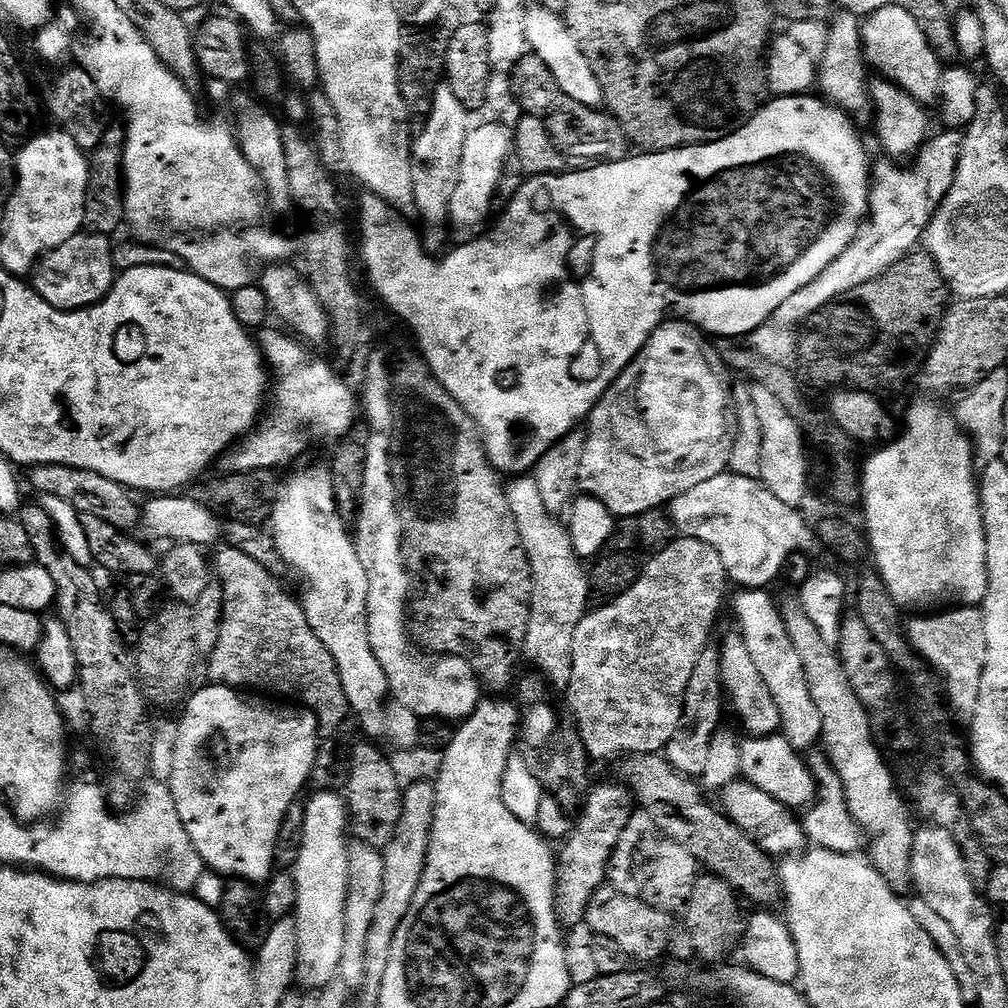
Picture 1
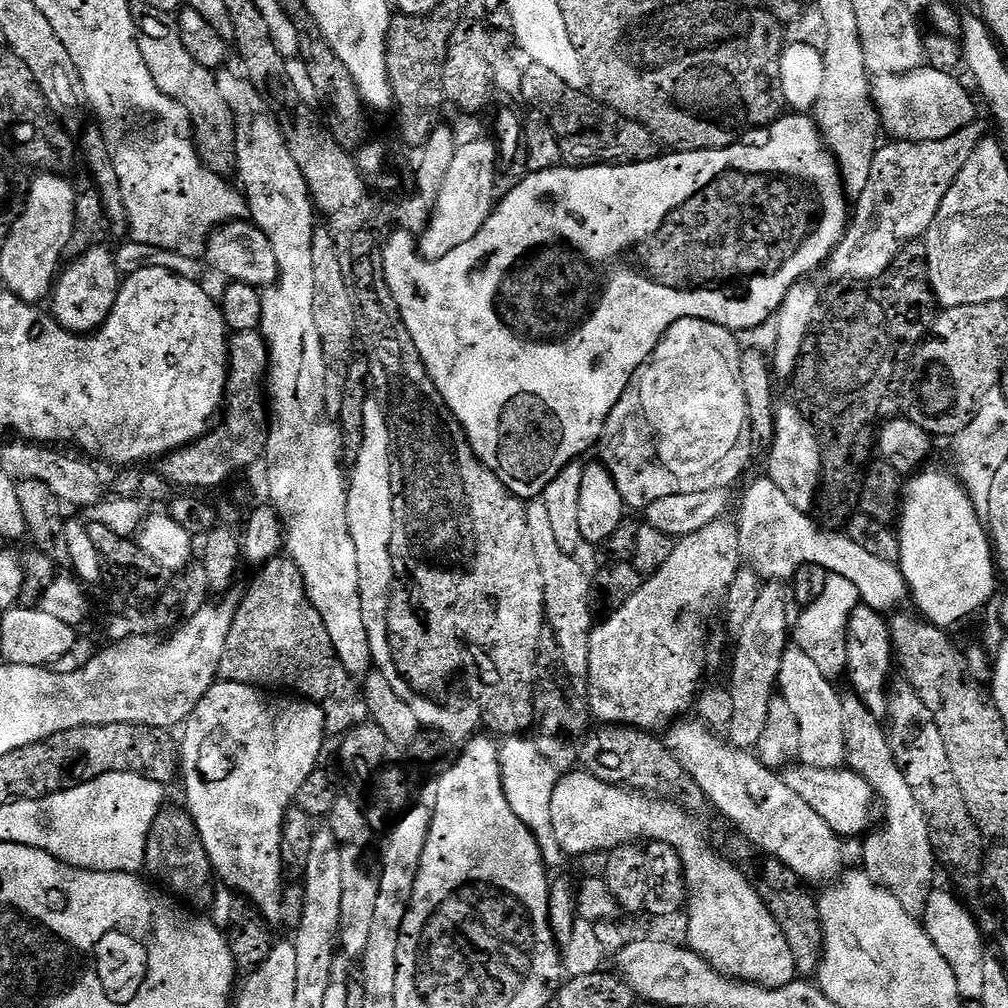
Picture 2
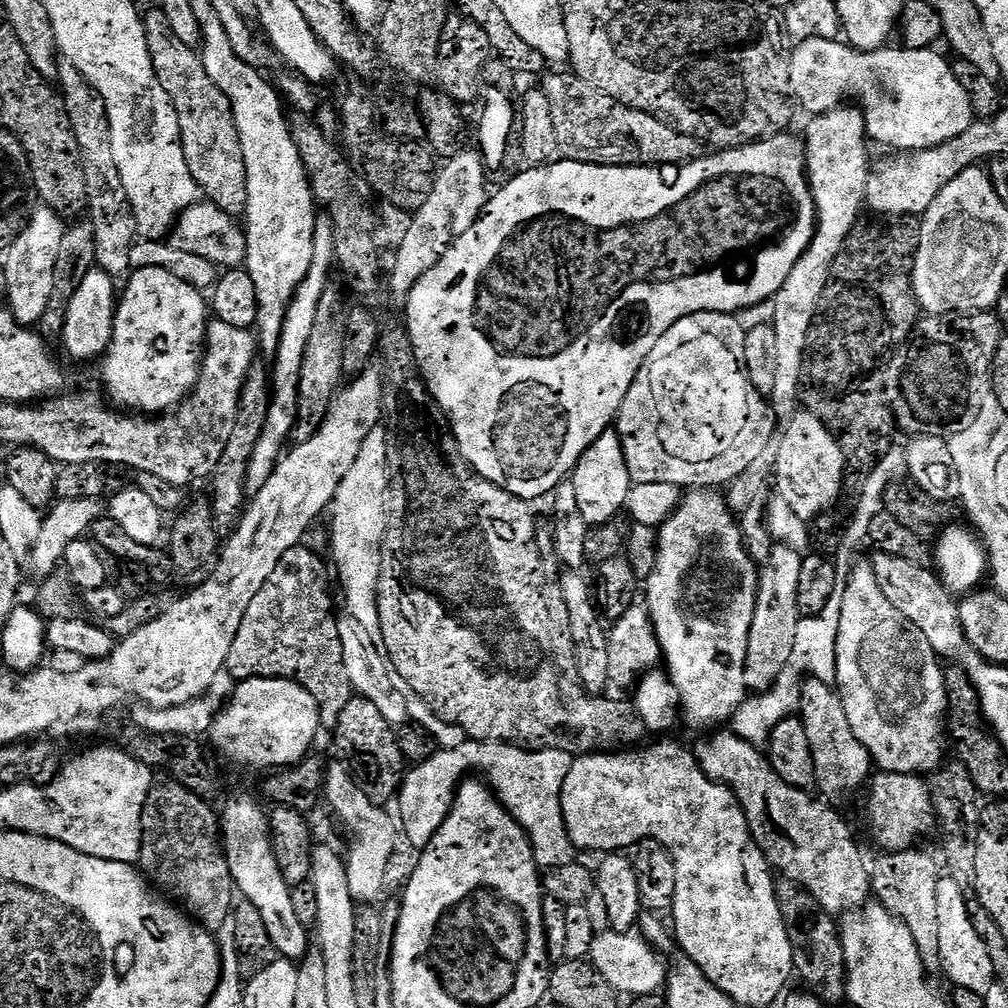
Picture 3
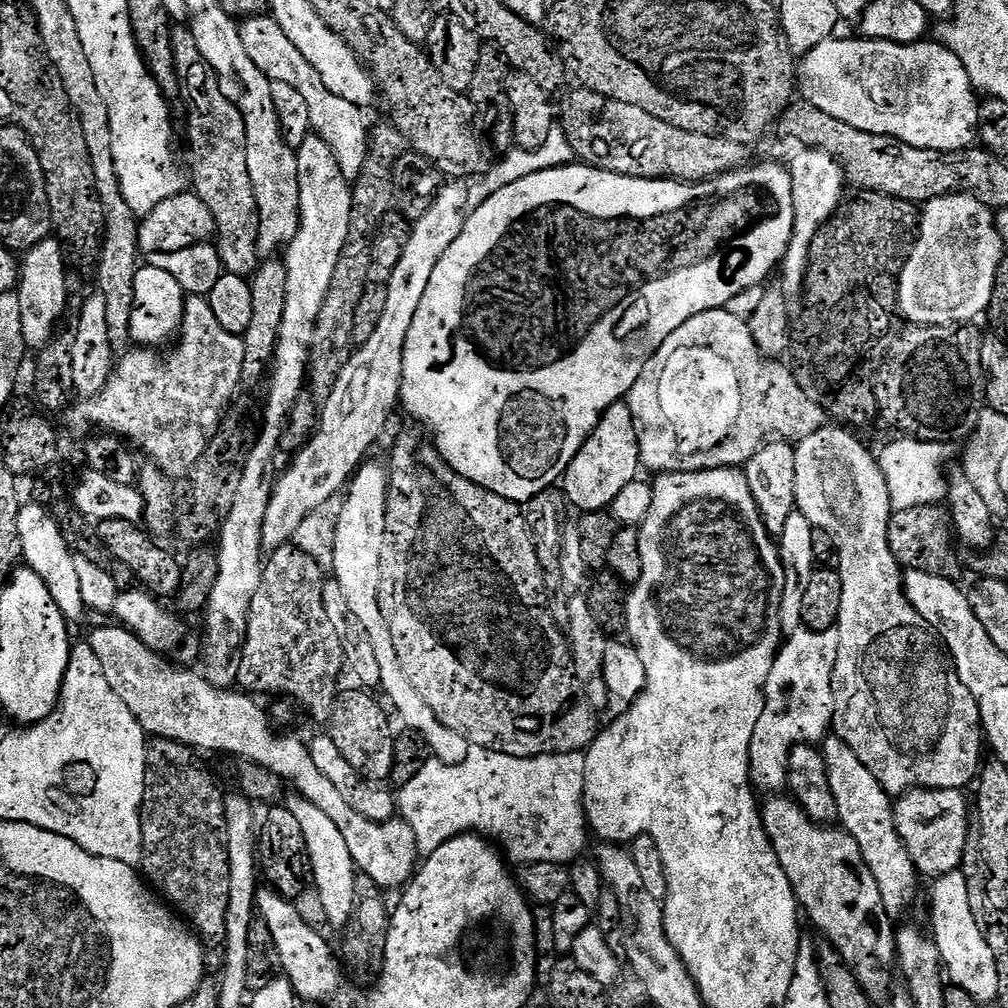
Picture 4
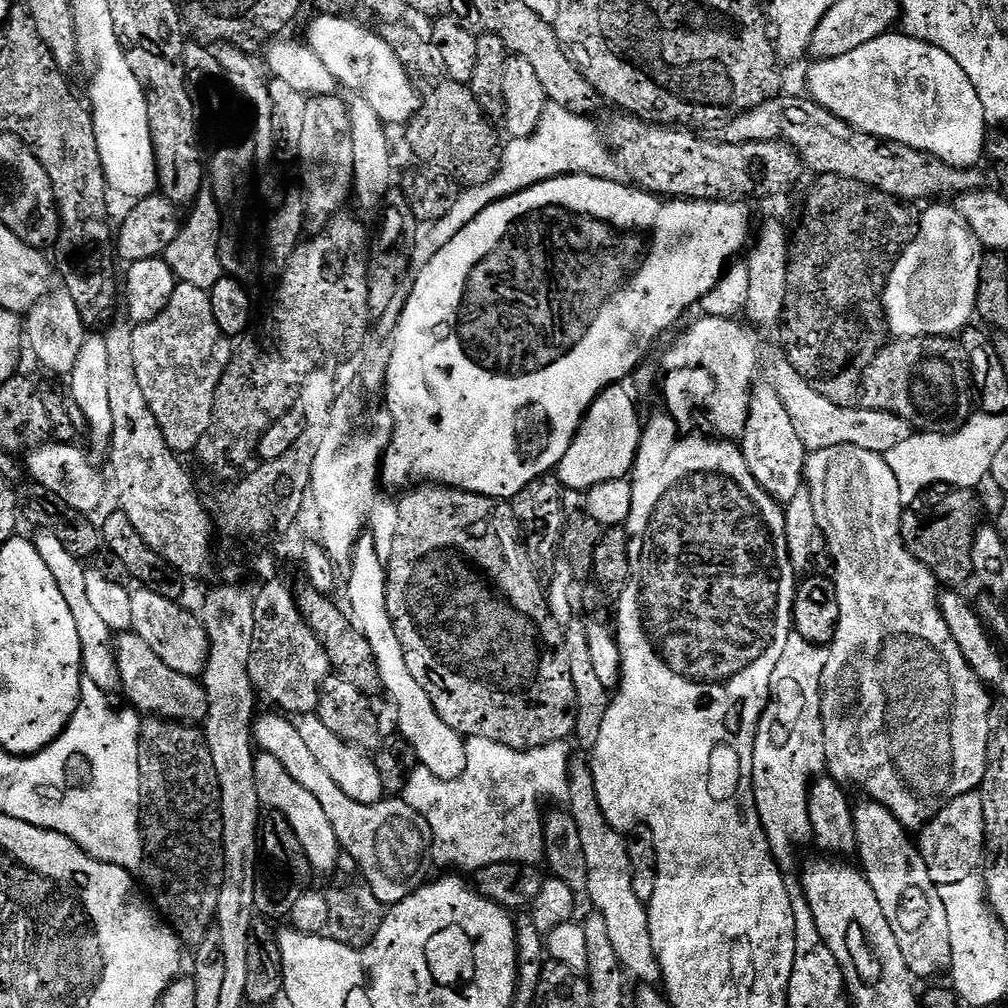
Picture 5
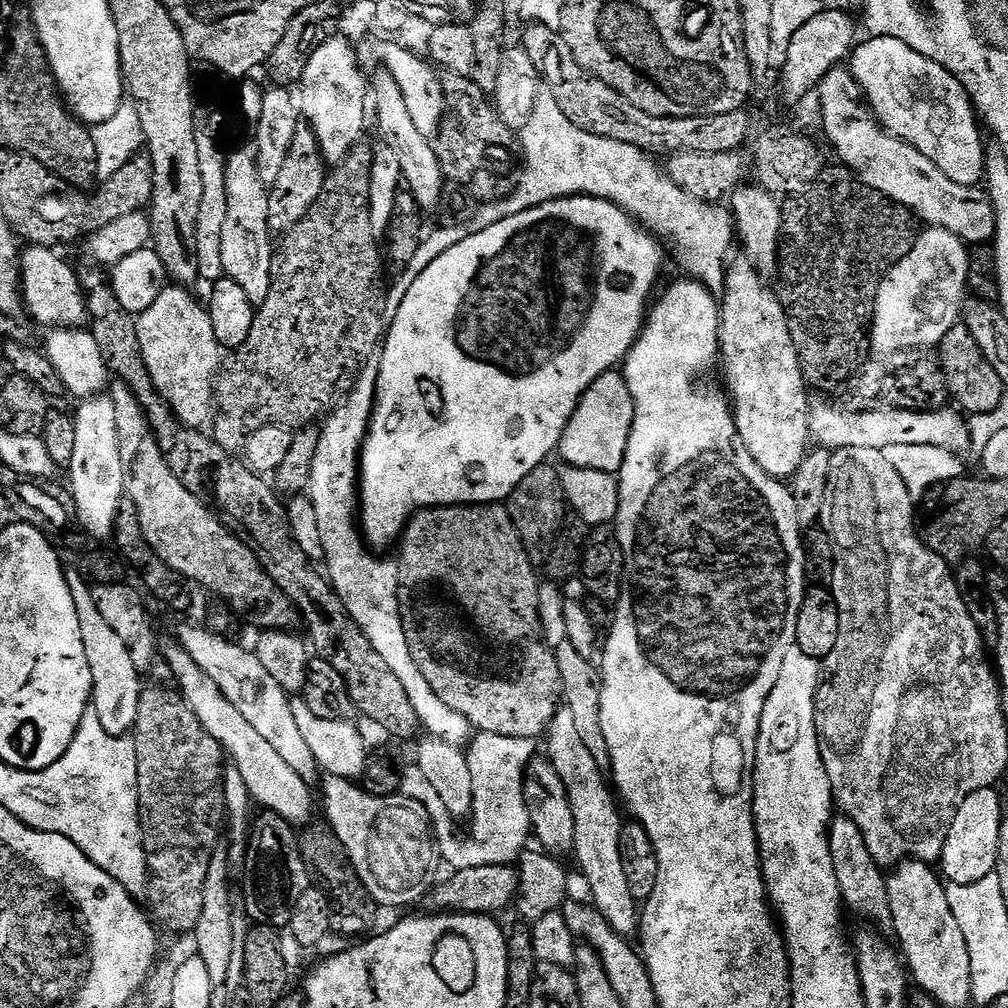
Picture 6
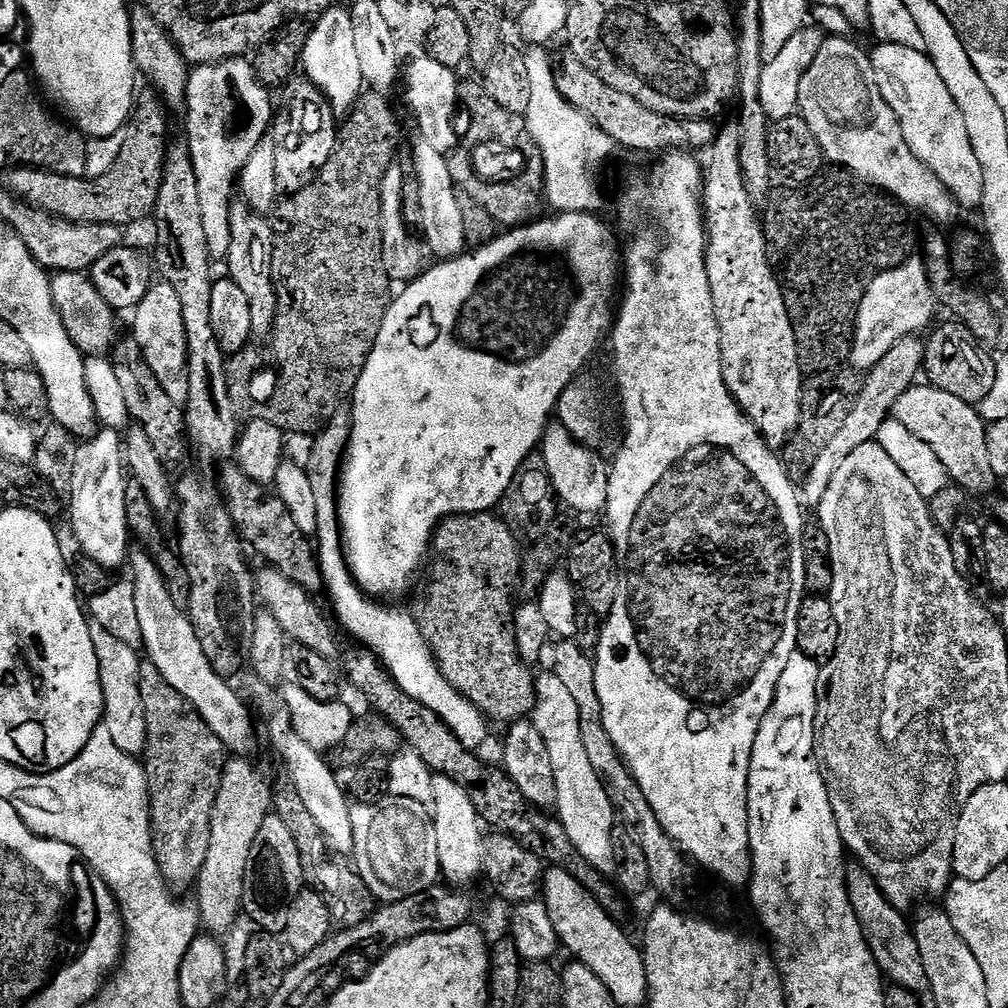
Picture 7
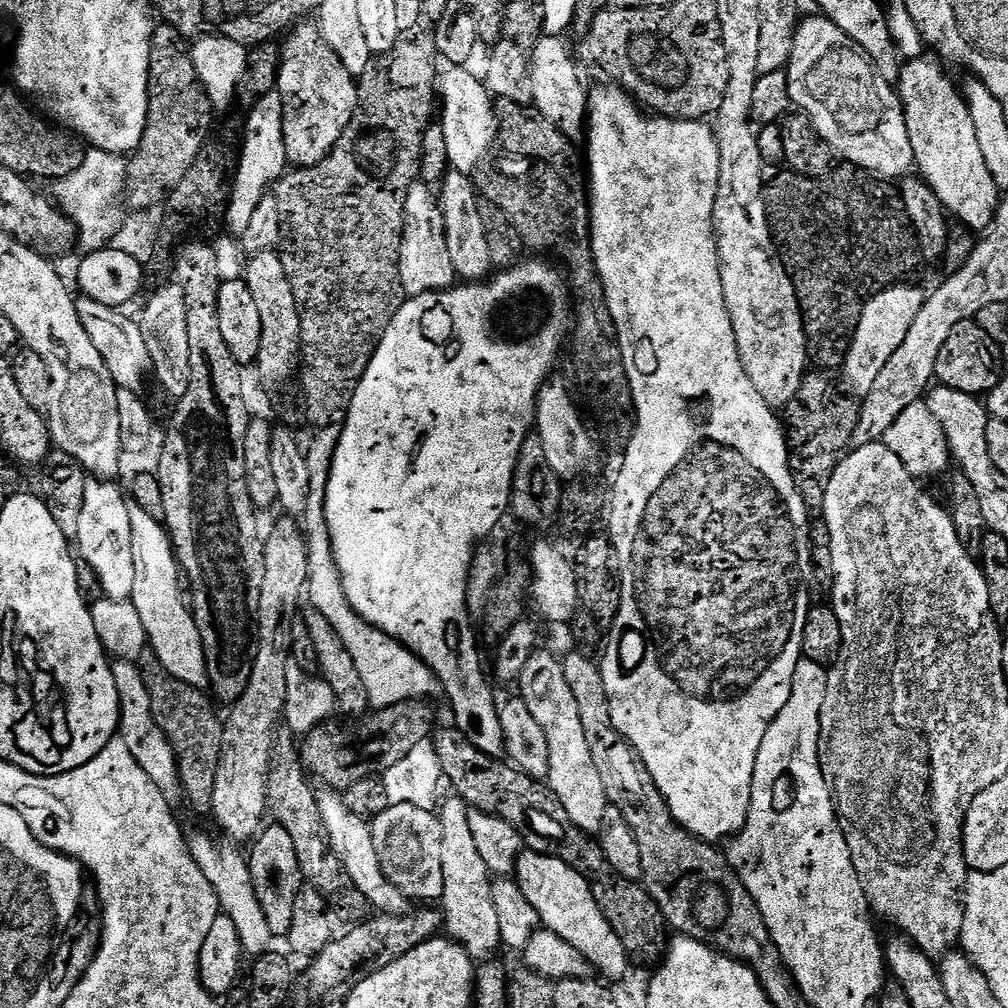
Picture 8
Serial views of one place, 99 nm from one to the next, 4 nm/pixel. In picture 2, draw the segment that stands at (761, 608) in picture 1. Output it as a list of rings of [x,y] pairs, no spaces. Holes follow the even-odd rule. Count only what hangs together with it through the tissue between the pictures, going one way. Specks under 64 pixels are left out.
[[[788,646],[781,659],[779,695],[798,718],[799,759],[815,768],[839,768],[846,760],[846,738],[842,718],[841,695],[832,689],[833,681],[824,676],[818,662],[799,646]]]

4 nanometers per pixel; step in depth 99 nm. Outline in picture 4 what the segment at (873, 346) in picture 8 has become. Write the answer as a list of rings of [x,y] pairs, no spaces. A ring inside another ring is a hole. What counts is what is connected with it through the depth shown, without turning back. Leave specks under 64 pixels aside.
[[[967,194],[939,196],[929,200],[925,207],[928,215],[924,220],[923,240],[920,240],[915,256],[911,256],[907,271],[897,281],[900,306],[908,314],[912,326],[947,328],[976,322],[972,320],[979,316],[981,319],[987,313],[998,266],[1006,258],[1006,246],[1002,242],[1000,231],[996,229],[993,209]]]

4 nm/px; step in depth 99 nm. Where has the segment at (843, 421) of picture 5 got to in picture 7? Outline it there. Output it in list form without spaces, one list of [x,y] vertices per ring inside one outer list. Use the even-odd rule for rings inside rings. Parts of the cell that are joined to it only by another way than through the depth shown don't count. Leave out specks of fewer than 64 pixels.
[[[927,382],[917,383],[908,389],[896,403],[894,419],[910,432],[916,435],[925,444],[930,446],[938,458],[945,464],[948,471],[948,479],[953,485],[959,485],[962,489],[973,494],[984,494],[998,484],[998,477],[991,467],[990,453],[987,451],[986,434],[987,422],[981,416],[979,409],[970,403],[962,402],[962,398],[954,398],[954,394],[946,394],[946,390],[938,390]]]

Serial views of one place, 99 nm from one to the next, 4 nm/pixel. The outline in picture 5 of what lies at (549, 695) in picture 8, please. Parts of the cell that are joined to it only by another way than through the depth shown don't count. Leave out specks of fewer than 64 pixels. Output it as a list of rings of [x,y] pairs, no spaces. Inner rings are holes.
[[[573,759],[568,776],[569,798],[566,804],[578,826],[582,853],[586,854],[586,867],[589,871],[587,899],[592,899],[591,907],[600,912],[602,918],[606,918],[606,930],[610,933],[610,942],[614,946],[614,954],[618,954],[621,966],[641,985],[659,985],[662,980],[660,963],[656,957],[654,942],[650,938],[647,907],[638,898],[638,894],[634,894],[628,841],[621,833],[612,829],[598,806],[598,794],[594,790],[589,761]]]

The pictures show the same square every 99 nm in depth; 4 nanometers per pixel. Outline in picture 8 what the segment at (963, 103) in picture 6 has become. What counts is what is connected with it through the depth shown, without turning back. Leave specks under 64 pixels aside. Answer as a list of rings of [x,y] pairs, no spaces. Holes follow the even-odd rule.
[[[909,59],[900,69],[898,81],[898,95],[904,106],[908,141],[916,159],[915,167],[922,179],[932,187],[934,194],[938,194],[945,209],[965,224],[961,224],[965,229],[987,229],[996,219],[1002,192],[986,168],[982,150],[978,150],[974,118],[970,118],[968,103],[964,101],[961,89],[948,81],[947,74],[934,61],[920,59]]]

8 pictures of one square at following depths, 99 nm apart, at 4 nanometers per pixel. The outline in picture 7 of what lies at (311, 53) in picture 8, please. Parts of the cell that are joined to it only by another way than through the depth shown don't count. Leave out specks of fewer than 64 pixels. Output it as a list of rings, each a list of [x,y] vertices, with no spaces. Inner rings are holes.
[[[307,78],[293,79],[291,88],[292,93],[288,96],[288,109],[284,112],[284,120],[277,119],[274,124],[277,146],[275,177],[279,191],[284,194],[300,192],[306,186],[310,186],[336,151],[338,143],[338,116],[332,107],[332,101],[324,97],[323,92]]]

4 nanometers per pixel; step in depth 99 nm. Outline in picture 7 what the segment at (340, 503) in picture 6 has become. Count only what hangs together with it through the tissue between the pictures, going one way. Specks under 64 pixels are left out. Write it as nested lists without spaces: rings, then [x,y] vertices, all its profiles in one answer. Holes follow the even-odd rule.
[[[338,415],[332,419],[332,423],[323,429],[315,437],[316,440],[312,444],[312,453],[306,459],[306,467],[308,469],[308,477],[310,478],[310,486],[314,490],[314,498],[316,499],[316,507],[318,513],[318,530],[314,537],[314,543],[318,549],[320,558],[320,569],[324,575],[324,586],[326,596],[332,599],[332,608],[336,611],[336,616],[340,619],[340,624],[356,639],[361,646],[372,651],[379,656],[381,663],[388,670],[391,676],[402,687],[404,693],[411,696],[412,700],[422,702],[423,705],[434,709],[435,713],[455,733],[462,746],[467,749],[477,751],[482,746],[484,740],[490,735],[489,721],[480,708],[470,703],[465,696],[454,690],[450,682],[446,682],[445,676],[442,674],[432,651],[422,633],[416,624],[415,615],[411,611],[408,612],[391,612],[388,608],[383,608],[383,603],[377,602],[373,597],[369,596],[352,576],[351,570],[348,568],[348,558],[344,554],[344,535],[340,533],[340,502],[338,499],[338,481],[342,471],[342,465],[346,459],[348,444],[352,438],[352,425],[343,415]]]

